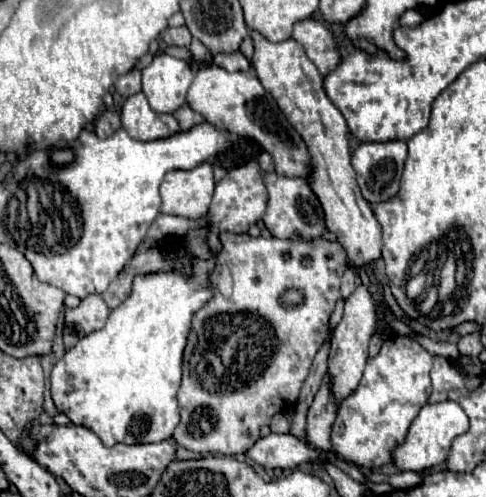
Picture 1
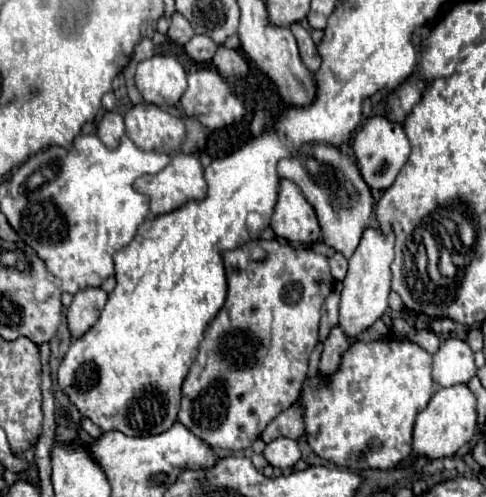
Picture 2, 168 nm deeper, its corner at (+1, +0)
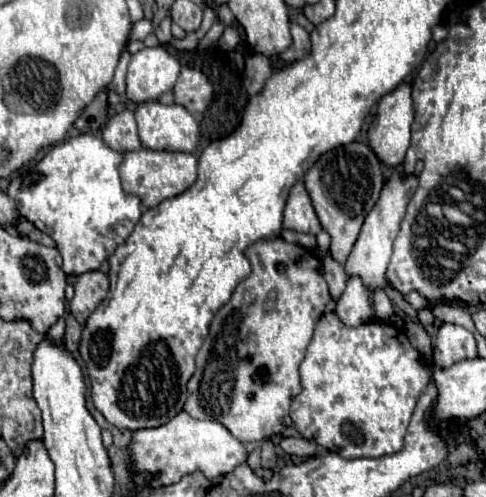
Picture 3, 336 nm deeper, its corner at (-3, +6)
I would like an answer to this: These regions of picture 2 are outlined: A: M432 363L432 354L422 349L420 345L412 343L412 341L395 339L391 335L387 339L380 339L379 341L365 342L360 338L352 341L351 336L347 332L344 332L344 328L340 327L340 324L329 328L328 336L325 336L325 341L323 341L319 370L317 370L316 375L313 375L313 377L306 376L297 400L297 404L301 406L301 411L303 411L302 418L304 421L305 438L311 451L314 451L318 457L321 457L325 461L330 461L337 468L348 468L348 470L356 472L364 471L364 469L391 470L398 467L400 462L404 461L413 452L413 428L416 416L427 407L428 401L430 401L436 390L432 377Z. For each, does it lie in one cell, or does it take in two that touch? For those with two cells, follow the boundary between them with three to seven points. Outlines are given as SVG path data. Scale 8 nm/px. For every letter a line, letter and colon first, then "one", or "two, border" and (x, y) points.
A: two, border (352, 341), (339, 356), (339, 365), (334, 370), (330, 373), (322, 373), (319, 369)

